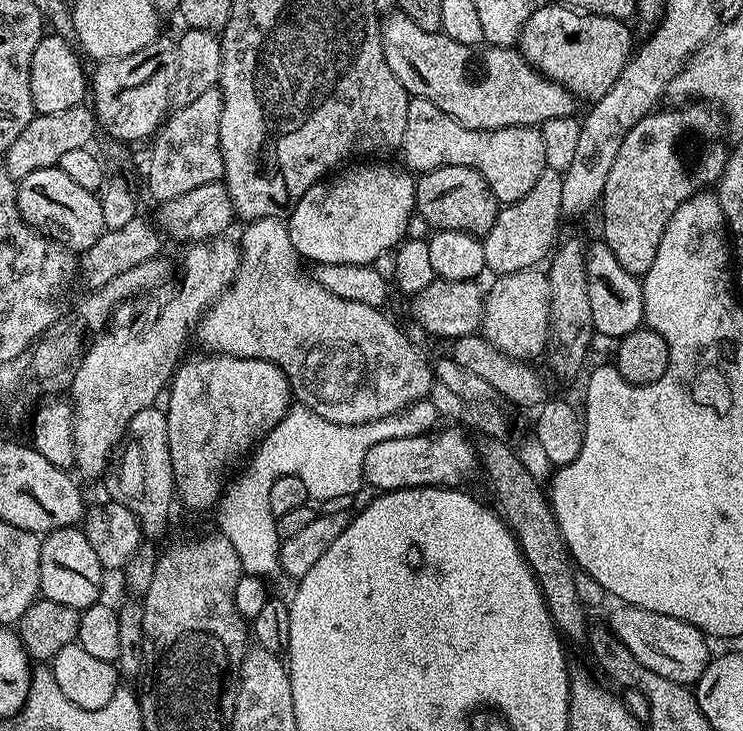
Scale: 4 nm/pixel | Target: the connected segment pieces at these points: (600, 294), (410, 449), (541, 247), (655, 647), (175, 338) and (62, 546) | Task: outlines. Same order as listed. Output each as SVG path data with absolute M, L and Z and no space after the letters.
M603 242L591 245L588 252L588 289L590 290L590 310L594 318L594 329L604 336L623 338L629 336L635 328L645 323L644 286L637 273L627 272L614 258L610 246Z
M455 427L445 432L436 430L414 438L390 438L386 442L378 442L366 456L365 481L380 492L459 485L460 476L468 476L476 468L476 448L464 437L465 429Z
M545 167L534 186L522 198L512 204L504 204L490 231L484 233L484 262L492 274L520 272L524 268L536 268L539 260L547 261L561 235L560 183L561 173Z
M624 604L613 614L610 628L616 639L627 646L630 654L634 654L640 664L654 674L662 674L662 678L692 686L708 669L709 637L686 620L679 620L670 614L658 614L654 610L646 610L633 604Z
M209 238L203 242L192 242L187 245L188 253L184 256L184 277L180 280L180 293L169 302L165 308L160 308L157 312L152 312L148 317L145 318L140 313L140 308L136 302L125 302L115 309L114 315L111 317L110 323L107 325L108 332L104 332L92 345L88 348L88 353L84 357L79 357L78 363L75 365L72 373L72 382L70 385L70 393L72 392L71 399L74 401L74 407L72 409L72 458L75 467L80 467L82 471L88 476L100 476L108 468L108 459L112 456L112 451L121 447L122 441L125 439L126 433L128 432L128 424L132 420L132 416L138 414L139 411L146 410L147 408L153 407L157 403L156 399L169 387L170 381L173 377L173 373L176 371L178 365L181 363L182 357L185 355L184 343L187 342L188 336L190 340L190 333L195 329L196 325L200 323L200 317L208 311L208 308L214 301L220 297L226 289L232 285L232 280L236 277L236 271L240 268L240 250L235 243L232 244L228 238Z
M79 527L59 528L47 533L40 541L40 591L45 600L62 602L77 610L83 610L101 599L100 587L104 584L106 569L98 562L94 546Z

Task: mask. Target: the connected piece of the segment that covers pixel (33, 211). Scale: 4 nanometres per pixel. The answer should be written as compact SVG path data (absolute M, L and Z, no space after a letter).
M59 166L34 170L34 174L19 177L16 201L28 224L43 230L59 244L66 244L73 252L83 254L106 231L102 216L101 197L84 190L69 178Z

